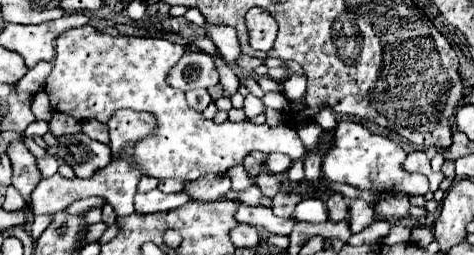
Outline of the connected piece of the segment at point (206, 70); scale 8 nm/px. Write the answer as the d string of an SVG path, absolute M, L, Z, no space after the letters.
M187 50L177 66L169 70L169 86L177 90L193 90L193 88L209 88L219 84L219 74L215 62L209 54L199 50Z

